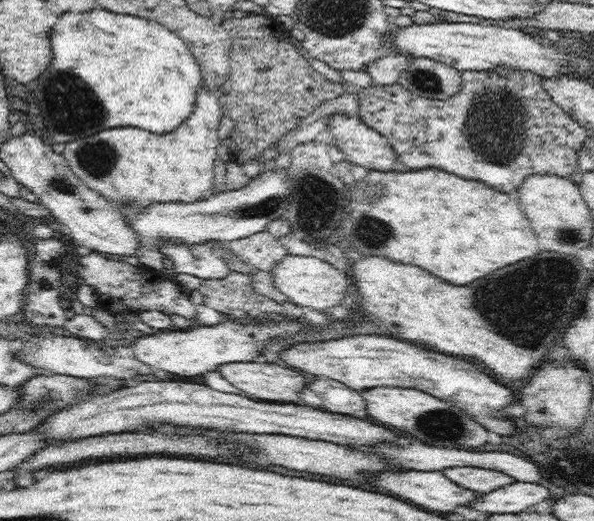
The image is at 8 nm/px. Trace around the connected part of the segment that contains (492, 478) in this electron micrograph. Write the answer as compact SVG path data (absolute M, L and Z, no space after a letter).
M472 466L448 468L446 478L450 478L452 482L456 482L468 490L474 490L478 494L488 494L500 486L516 482L514 477L510 478L506 474L500 474L498 470L484 470L484 468L480 470L480 468L472 468Z

